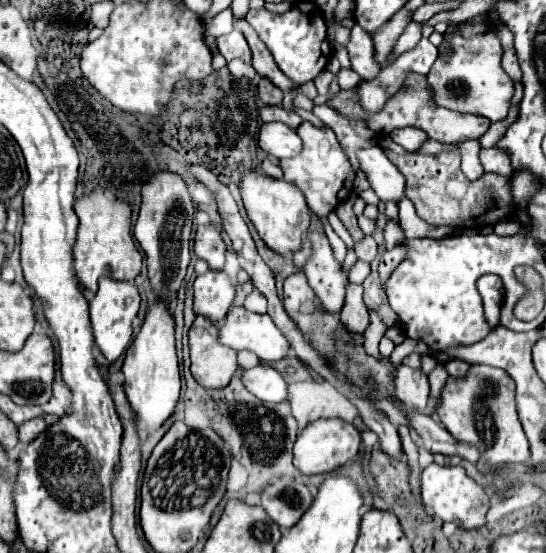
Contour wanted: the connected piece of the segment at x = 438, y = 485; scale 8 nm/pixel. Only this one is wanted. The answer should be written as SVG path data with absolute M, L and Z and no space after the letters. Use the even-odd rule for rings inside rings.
M429 464L421 472L421 496L425 508L443 522L457 522L461 528L479 528L485 524L485 514L489 510L489 496L483 486L465 474L461 466L439 466Z

